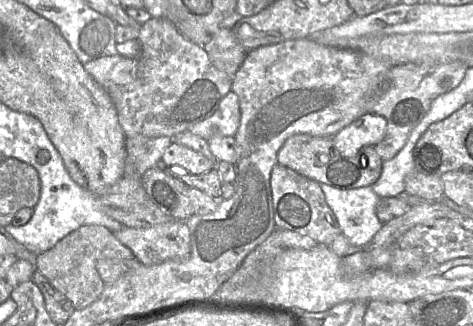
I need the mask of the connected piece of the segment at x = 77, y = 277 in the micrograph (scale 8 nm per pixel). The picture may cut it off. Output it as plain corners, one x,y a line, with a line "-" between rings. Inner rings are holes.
84,225
66,235
49,250
38,253
35,270
42,273
67,297
76,310
83,309
96,301
105,287
96,268
97,261
102,258
130,260
135,258
135,255
107,227

